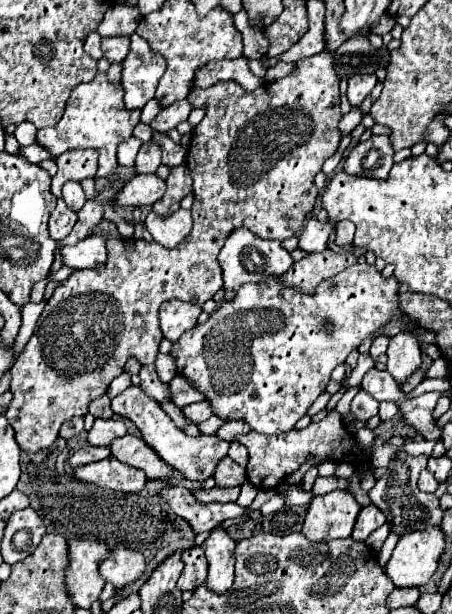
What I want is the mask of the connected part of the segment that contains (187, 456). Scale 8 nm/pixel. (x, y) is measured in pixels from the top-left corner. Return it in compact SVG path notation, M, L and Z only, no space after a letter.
M131 385L123 393L119 393L111 401L111 407L113 407L113 413L131 419L137 425L137 429L141 431L141 437L145 439L145 443L149 443L165 463L169 463L171 467L175 467L187 479L203 481L203 479L211 477L213 471L215 471L215 467L219 465L219 461L223 457L227 457L229 441L223 441L223 439L219 439L215 435L187 437L179 427L175 427L175 423L171 421L171 417L161 409L159 401L151 399L149 395L145 395L143 389L137 387L137 385Z

